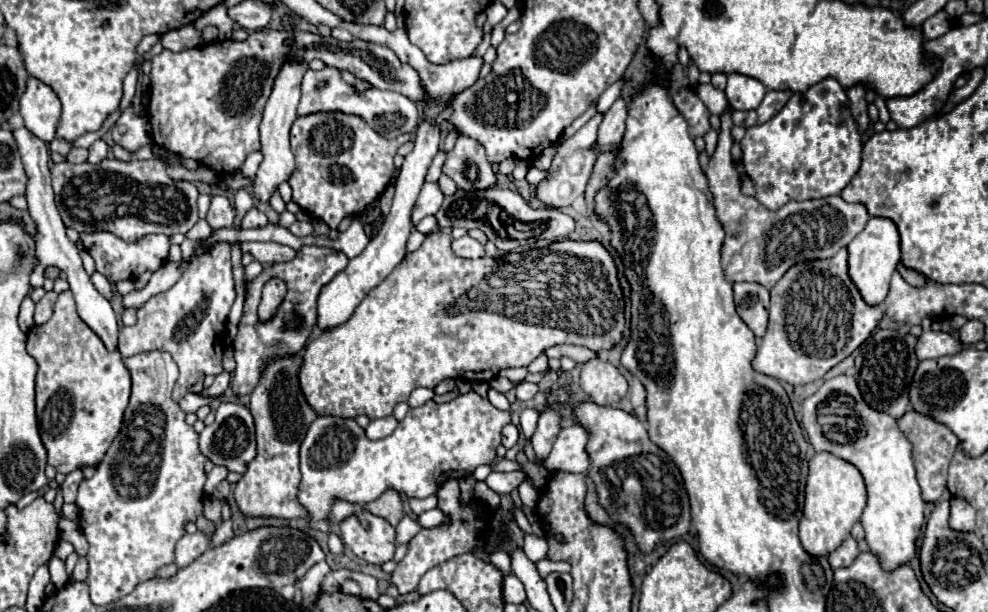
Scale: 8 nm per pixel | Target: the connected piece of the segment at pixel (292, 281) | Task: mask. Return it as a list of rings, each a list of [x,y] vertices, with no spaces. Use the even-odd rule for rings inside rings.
[[[303,246],[297,250],[297,256],[289,262],[283,264],[267,264],[263,272],[247,282],[247,294],[245,294],[245,308],[243,308],[243,318],[237,326],[237,336],[233,340],[233,350],[235,350],[235,362],[237,368],[231,378],[231,388],[233,392],[241,394],[251,394],[255,384],[259,384],[259,376],[263,376],[263,368],[267,368],[269,360],[281,360],[287,356],[297,356],[311,332],[317,326],[317,298],[321,288],[333,280],[335,274],[339,274],[347,266],[349,258],[333,248],[325,246]],[[271,278],[281,278],[287,284],[287,294],[283,302],[279,304],[275,316],[267,322],[261,322],[257,316],[257,306],[261,300],[261,290],[263,284]]]

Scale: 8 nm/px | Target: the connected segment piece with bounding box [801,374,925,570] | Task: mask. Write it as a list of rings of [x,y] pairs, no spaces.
[[[841,374],[825,380],[823,386],[803,402],[801,422],[815,452],[831,452],[861,472],[869,496],[861,524],[871,552],[879,556],[887,570],[907,564],[915,554],[915,540],[925,520],[925,500],[921,498],[921,488],[915,478],[911,442],[899,430],[897,420],[887,412],[871,408],[863,400],[855,378]]]

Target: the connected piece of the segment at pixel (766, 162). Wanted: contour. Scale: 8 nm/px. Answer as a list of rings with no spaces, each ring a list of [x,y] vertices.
[[[825,78],[807,92],[793,94],[785,108],[761,126],[747,128],[741,140],[743,166],[755,182],[755,198],[769,210],[789,200],[809,200],[841,194],[861,166],[861,132],[849,112],[845,88]]]

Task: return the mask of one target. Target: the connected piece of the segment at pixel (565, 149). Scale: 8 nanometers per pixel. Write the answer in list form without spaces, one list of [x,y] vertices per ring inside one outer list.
[[[595,114],[577,134],[573,134],[569,140],[561,140],[557,144],[557,154],[553,158],[553,164],[549,168],[549,176],[545,182],[537,186],[537,198],[543,200],[547,206],[561,208],[561,206],[571,206],[575,198],[585,194],[587,180],[591,178],[593,164],[597,160],[597,152],[593,150],[595,138],[597,138],[597,128],[601,124],[601,114]]]

